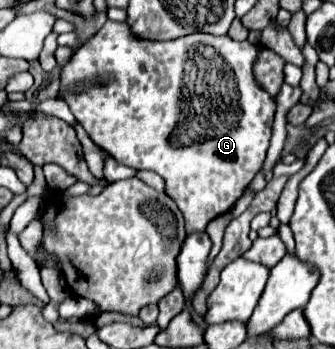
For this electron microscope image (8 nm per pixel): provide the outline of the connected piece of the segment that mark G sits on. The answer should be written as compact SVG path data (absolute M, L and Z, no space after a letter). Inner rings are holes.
M106 21L104 27L86 43L82 45L74 57L62 67L60 73L60 91L58 95L68 103L72 115L82 123L82 127L86 129L86 133L90 135L90 139L104 149L106 153L110 153L118 163L126 165L126 167L134 167L134 169L150 169L154 173L158 173L164 181L166 181L166 193L176 201L176 205L180 207L180 211L184 213L186 219L186 231L192 233L194 229L206 229L208 221L212 221L214 217L226 213L232 209L232 205L238 201L238 197L242 195L242 191L246 189L246 185L252 181L252 177L260 171L262 161L266 157L268 145L270 145L270 133L272 133L272 119L276 113L276 103L274 97L264 91L260 87L260 83L254 77L254 63L260 55L260 51L264 49L262 45L254 45L250 41L234 41L228 35L210 35L210 33L192 33L172 41L164 41L164 47L160 47L160 41L150 41L150 39L140 39L136 35L130 33L132 29L126 23L114 23L114 21ZM158 47L160 47L160 63L144 63L144 55L158 55ZM88 81L98 81L105 85L90 85L82 91L74 91L74 85L80 87L80 83L88 83Z

